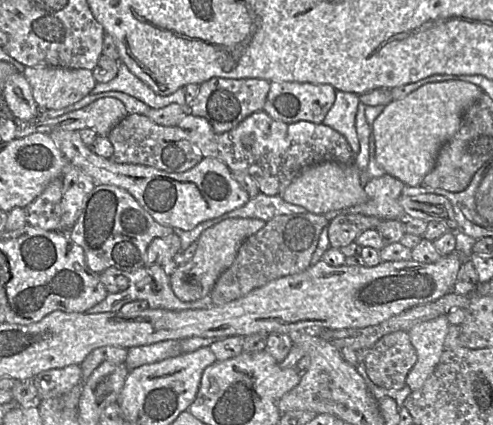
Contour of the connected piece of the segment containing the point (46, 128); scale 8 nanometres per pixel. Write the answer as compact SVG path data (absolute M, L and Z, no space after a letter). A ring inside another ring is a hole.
M105 97L56 118L27 121L27 125L17 129L16 138L35 133L50 134L58 130L79 131L83 128L93 129L99 136L107 136L127 115L125 105L120 100Z

